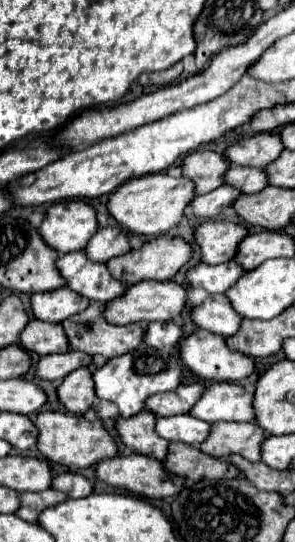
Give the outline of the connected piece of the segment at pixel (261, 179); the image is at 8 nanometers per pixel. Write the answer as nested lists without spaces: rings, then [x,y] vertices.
[[[231,166],[225,172],[225,184],[241,188],[243,194],[255,194],[267,186],[267,178],[263,170],[255,170],[247,166]]]

